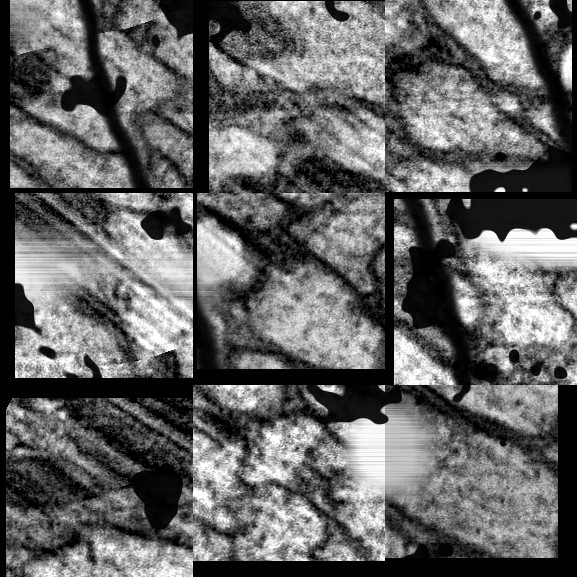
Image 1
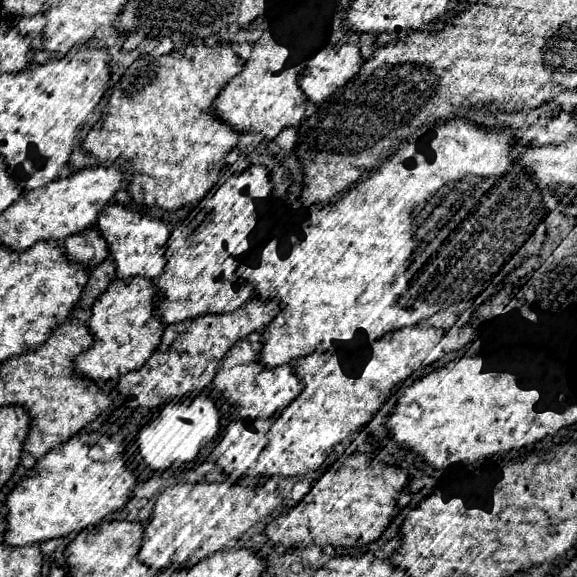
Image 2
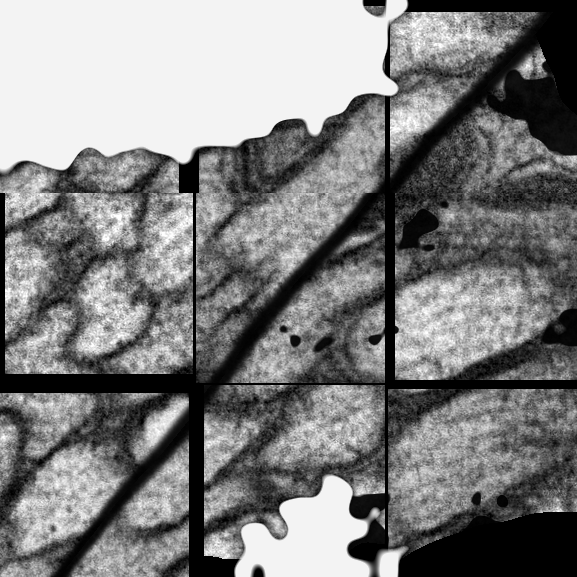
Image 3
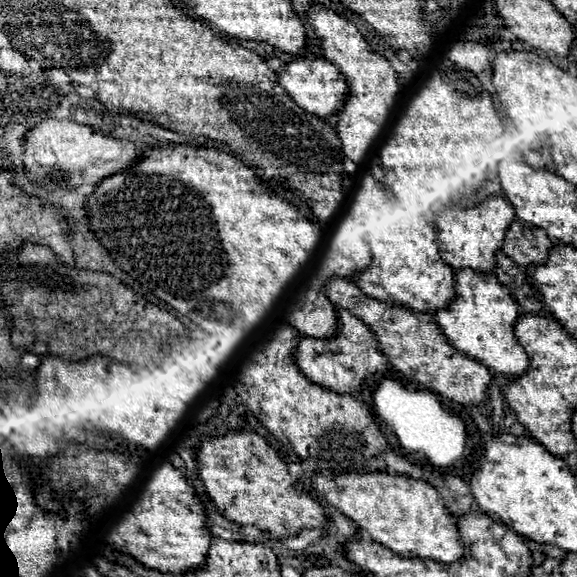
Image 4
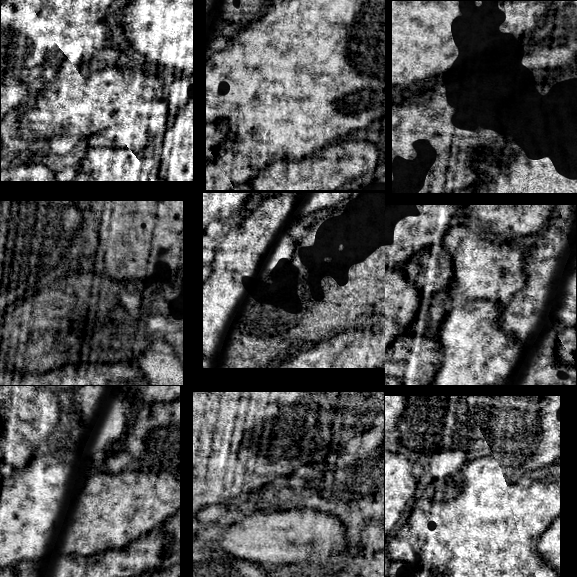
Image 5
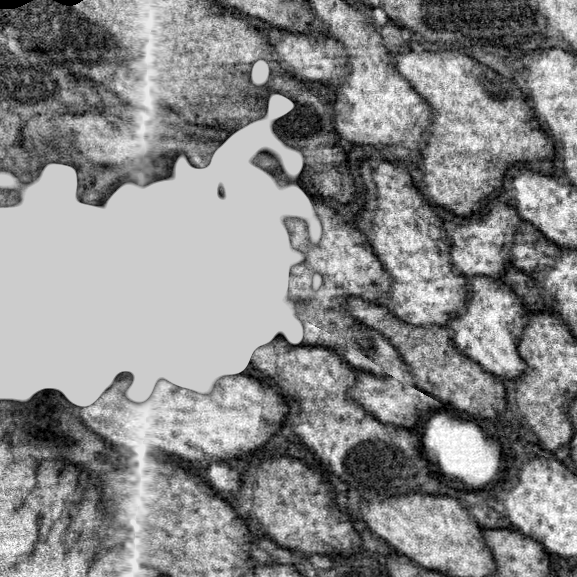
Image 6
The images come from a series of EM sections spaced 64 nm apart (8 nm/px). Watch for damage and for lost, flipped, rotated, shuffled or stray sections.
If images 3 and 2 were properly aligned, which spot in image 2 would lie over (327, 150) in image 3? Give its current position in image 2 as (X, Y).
(354, 191)

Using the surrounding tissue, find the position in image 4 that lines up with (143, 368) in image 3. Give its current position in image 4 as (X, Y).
(445, 375)

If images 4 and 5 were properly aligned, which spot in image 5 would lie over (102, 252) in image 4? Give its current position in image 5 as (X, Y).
(82, 253)

